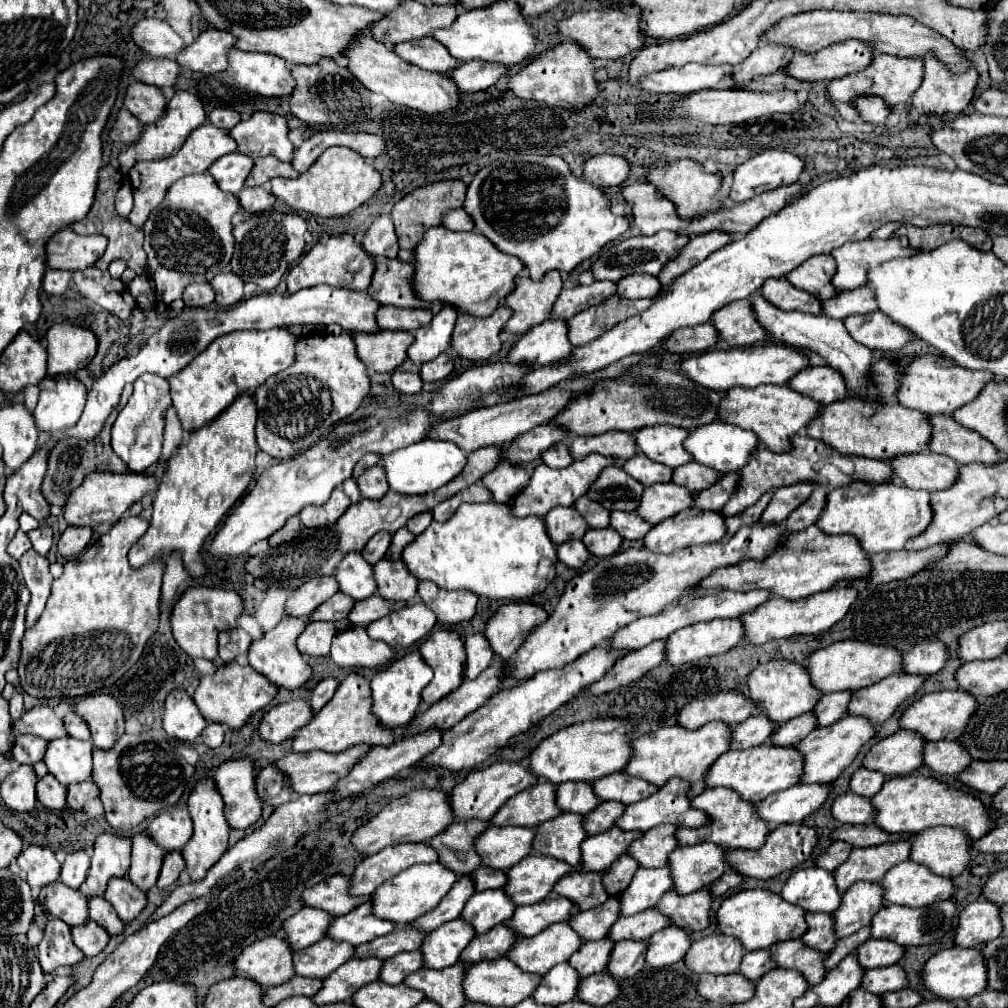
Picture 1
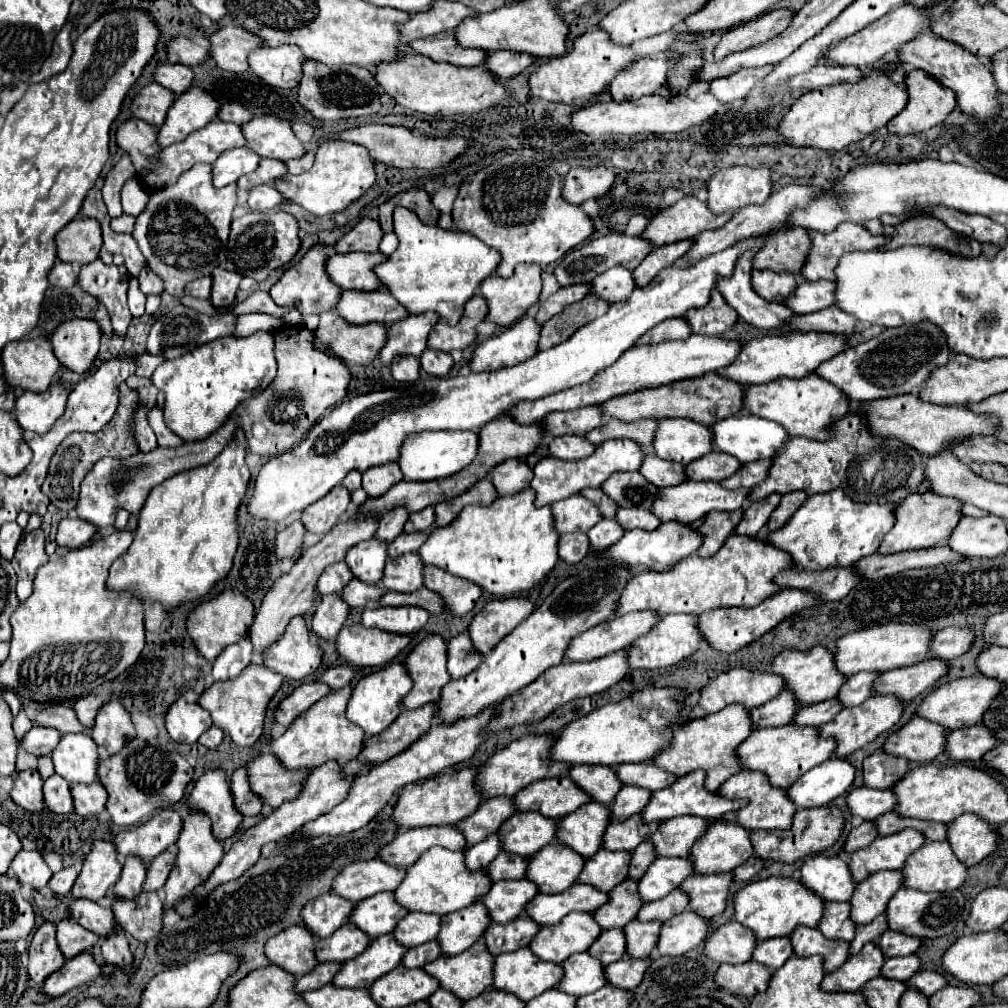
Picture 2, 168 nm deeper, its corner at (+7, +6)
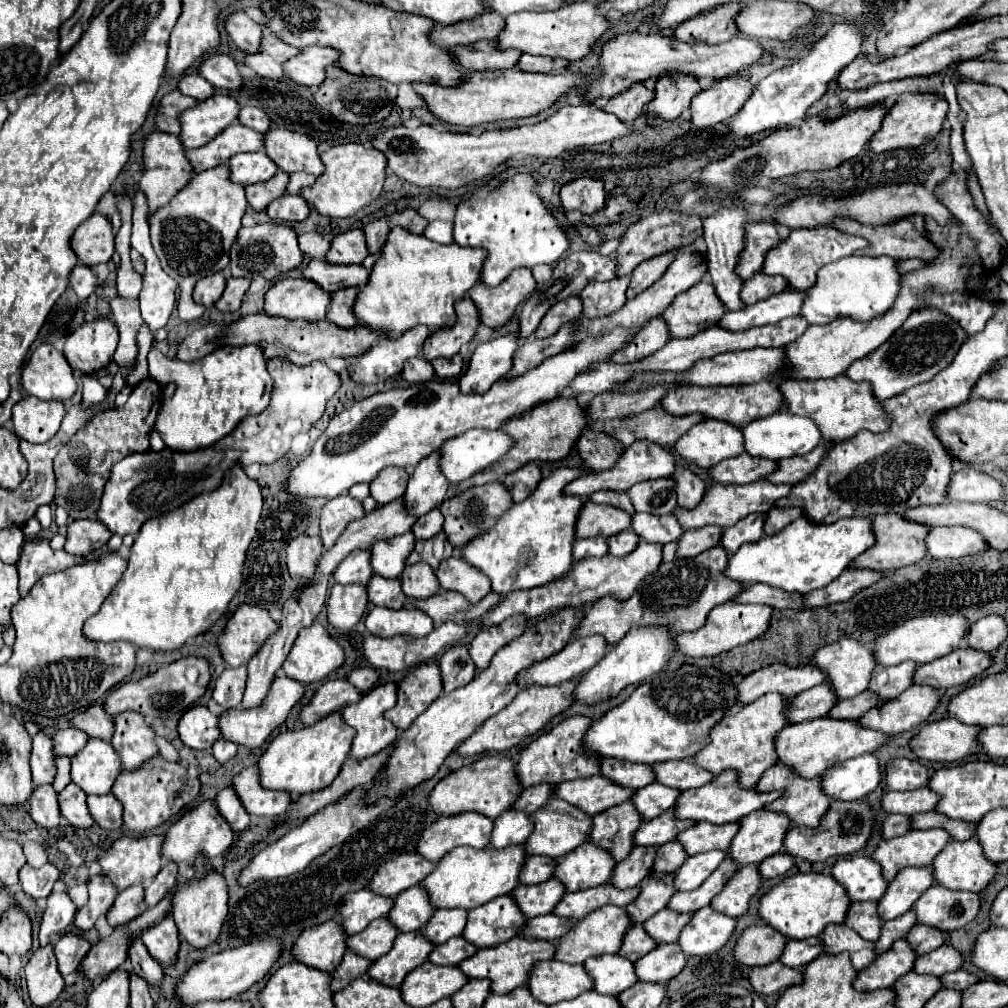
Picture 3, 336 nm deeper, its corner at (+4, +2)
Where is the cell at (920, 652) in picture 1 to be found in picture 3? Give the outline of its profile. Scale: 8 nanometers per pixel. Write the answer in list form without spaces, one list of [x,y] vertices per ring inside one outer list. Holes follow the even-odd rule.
[[[997,614],[983,616],[981,620],[973,622],[967,634],[967,646],[973,650],[993,652],[1003,640],[1007,638],[1007,626],[1005,620]]]

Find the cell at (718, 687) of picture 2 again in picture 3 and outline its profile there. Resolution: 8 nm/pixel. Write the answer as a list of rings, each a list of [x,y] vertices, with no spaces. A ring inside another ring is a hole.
[[[771,664],[767,668],[761,668],[757,672],[751,672],[741,680],[737,686],[737,702],[741,706],[747,706],[755,698],[767,692],[777,692],[783,698],[793,698],[803,690],[809,690],[817,684],[825,682],[825,674],[817,670],[815,666],[801,666],[801,668],[789,668],[785,664]]]

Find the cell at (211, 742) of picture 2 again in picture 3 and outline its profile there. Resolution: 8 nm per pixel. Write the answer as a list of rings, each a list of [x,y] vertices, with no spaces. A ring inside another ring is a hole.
[[[219,738],[215,744],[213,744],[213,756],[223,764],[227,762],[229,758],[233,758],[237,752],[237,744],[225,740],[225,738]]]

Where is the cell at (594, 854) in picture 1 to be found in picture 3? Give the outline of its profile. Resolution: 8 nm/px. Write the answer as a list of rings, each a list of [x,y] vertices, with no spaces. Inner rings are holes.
[[[667,810],[667,814],[659,814],[659,818],[643,822],[643,826],[639,826],[639,830],[635,832],[635,844],[637,846],[661,846],[669,840],[675,840],[681,828],[683,826],[679,824],[679,820],[675,820],[673,812]]]

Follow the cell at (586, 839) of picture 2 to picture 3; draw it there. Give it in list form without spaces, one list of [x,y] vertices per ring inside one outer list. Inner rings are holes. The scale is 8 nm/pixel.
[[[631,802],[613,806],[597,816],[593,816],[593,828],[589,842],[603,846],[617,862],[625,858],[633,848],[633,832],[641,824],[641,818]]]

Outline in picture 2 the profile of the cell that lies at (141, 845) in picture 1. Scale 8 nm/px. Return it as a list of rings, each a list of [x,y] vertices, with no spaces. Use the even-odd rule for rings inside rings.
[[[128,858],[128,862],[124,862],[120,880],[114,884],[114,896],[126,900],[136,898],[142,892],[144,878],[146,878],[146,864],[142,864],[140,858]]]

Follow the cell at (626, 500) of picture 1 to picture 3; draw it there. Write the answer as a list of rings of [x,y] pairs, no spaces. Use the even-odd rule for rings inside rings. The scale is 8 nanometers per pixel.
[[[659,478],[651,482],[639,482],[627,490],[635,512],[647,512],[655,516],[671,514],[677,506],[675,484],[669,478]]]

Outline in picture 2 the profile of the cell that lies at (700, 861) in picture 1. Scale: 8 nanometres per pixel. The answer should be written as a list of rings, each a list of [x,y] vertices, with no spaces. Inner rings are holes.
[[[718,820],[712,822],[708,834],[700,838],[700,846],[692,850],[690,858],[694,860],[698,874],[712,874],[732,872],[752,854],[754,848],[750,842],[750,832],[734,822]]]

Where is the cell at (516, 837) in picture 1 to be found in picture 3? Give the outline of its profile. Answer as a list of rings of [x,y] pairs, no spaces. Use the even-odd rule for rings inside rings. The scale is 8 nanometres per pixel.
[[[551,798],[551,802],[543,806],[543,810],[535,810],[529,818],[533,822],[533,832],[523,842],[523,848],[527,854],[533,854],[533,856],[539,854],[539,856],[549,856],[549,858],[561,858],[567,852],[575,850],[579,844],[583,844],[591,830],[591,816],[587,816],[579,808],[559,798]]]

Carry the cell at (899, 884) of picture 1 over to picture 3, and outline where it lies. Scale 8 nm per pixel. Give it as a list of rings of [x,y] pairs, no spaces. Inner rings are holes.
[[[975,838],[949,842],[931,866],[935,870],[935,884],[949,890],[981,892],[995,876],[995,864],[983,856]]]

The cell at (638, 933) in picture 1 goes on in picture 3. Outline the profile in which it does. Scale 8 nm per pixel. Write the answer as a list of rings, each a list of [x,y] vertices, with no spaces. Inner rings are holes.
[[[729,858],[721,862],[721,866],[707,878],[707,882],[703,882],[697,890],[693,892],[677,892],[671,896],[671,902],[667,904],[669,910],[677,910],[679,914],[691,914],[701,910],[703,906],[707,906],[711,902],[711,898],[721,892],[723,884],[735,874],[739,866],[735,862],[731,862]]]

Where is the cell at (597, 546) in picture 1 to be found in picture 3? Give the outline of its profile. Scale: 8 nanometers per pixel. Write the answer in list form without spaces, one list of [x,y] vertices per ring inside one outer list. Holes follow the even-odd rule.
[[[623,530],[623,534],[613,534],[611,538],[607,538],[607,546],[613,556],[627,556],[635,550],[637,542],[639,536],[633,530]]]

